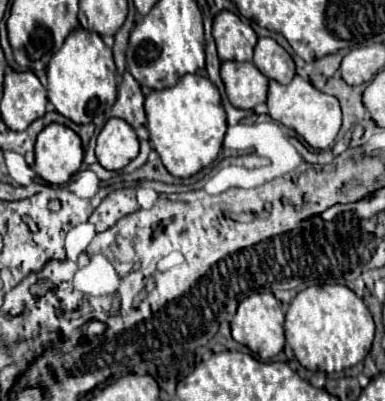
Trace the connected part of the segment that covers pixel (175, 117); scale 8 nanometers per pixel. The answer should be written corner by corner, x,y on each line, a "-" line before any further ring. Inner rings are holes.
184,75
174,87
152,91
144,101
144,111
152,149
174,177
194,177
218,157
226,135
226,111
216,85
208,77

